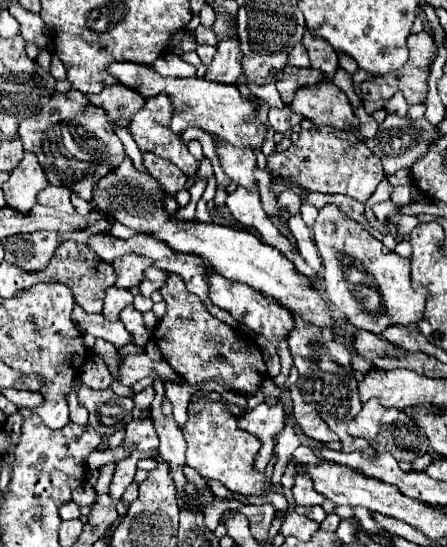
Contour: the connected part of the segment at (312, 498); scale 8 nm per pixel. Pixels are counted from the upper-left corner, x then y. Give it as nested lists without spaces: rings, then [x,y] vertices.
[[[297,473],[295,483],[293,483],[293,487],[291,487],[291,493],[293,493],[295,505],[313,507],[313,505],[323,505],[323,503],[325,503],[325,495],[321,495],[321,493],[315,491],[313,481],[311,481],[309,475],[305,475],[305,473]]]

